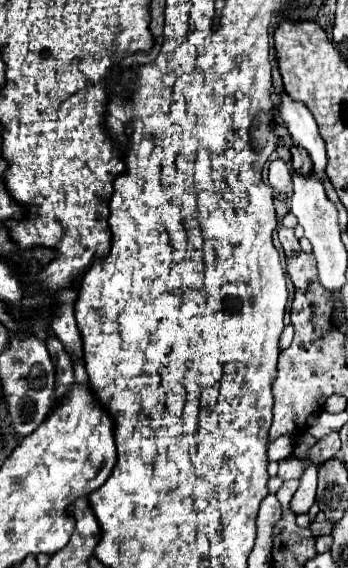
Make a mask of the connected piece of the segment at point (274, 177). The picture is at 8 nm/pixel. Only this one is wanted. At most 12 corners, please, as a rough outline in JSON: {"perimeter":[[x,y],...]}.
{"perimeter":[[274,159],[268,169],[268,181],[278,193],[292,191],[290,169]]}

